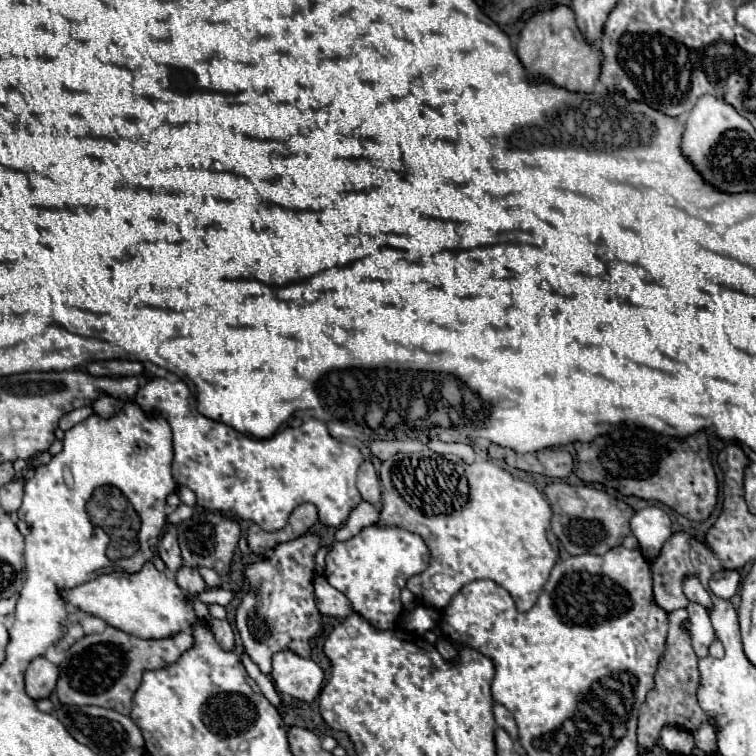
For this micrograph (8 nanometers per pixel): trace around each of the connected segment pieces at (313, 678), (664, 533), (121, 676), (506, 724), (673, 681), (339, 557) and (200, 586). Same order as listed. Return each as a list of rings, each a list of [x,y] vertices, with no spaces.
[[[284,650],[272,656],[272,680],[278,692],[302,702],[312,702],[322,690],[324,672],[314,660]]]
[[[646,506],[644,510],[636,512],[630,520],[630,528],[638,538],[642,554],[648,562],[654,562],[654,558],[660,554],[662,544],[672,534],[672,522],[668,514],[658,506]]]
[[[106,626],[102,634],[90,634],[80,638],[68,652],[60,668],[58,678],[58,700],[62,704],[94,704],[102,708],[112,708],[124,716],[130,714],[132,696],[142,684],[142,674],[146,670],[160,670],[174,664],[186,650],[194,644],[190,632],[180,632],[162,640],[142,640],[126,634],[114,626]]]
[[[494,702],[492,712],[494,712],[494,718],[496,718],[496,724],[500,728],[504,728],[512,736],[512,740],[518,740],[518,728],[516,728],[516,722],[514,722],[512,714],[502,704],[498,704],[498,702]]]
[[[674,610],[668,614],[670,620],[670,628],[668,628],[668,636],[666,636],[666,648],[664,654],[658,662],[658,670],[654,674],[654,688],[648,692],[644,704],[640,706],[640,714],[638,714],[638,744],[640,744],[640,752],[648,750],[654,746],[654,742],[658,740],[658,734],[662,730],[662,726],[678,726],[684,730],[694,730],[698,728],[704,720],[714,722],[696,702],[694,694],[700,682],[700,672],[698,672],[698,656],[692,650],[690,644],[690,636],[688,632],[678,624],[678,618],[688,618],[686,610]]]
[[[372,524],[344,542],[332,542],[326,554],[324,576],[328,584],[340,590],[356,614],[370,622],[374,630],[392,630],[402,614],[400,590],[406,580],[428,568],[430,550],[426,542],[398,526]]]
[[[182,566],[178,572],[176,572],[176,582],[182,590],[190,592],[190,594],[200,594],[206,590],[206,584],[202,580],[202,576],[198,574],[196,568],[190,568],[190,566]]]

